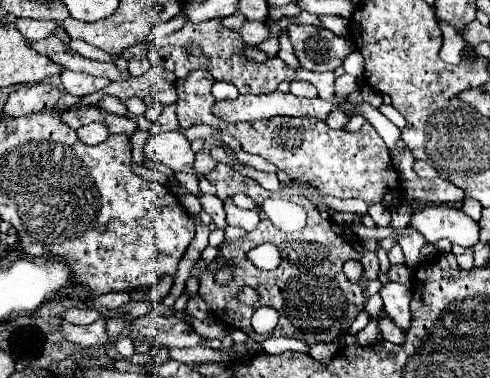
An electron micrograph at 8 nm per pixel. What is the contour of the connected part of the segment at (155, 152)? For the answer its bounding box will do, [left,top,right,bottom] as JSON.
[145,132,195,174]

